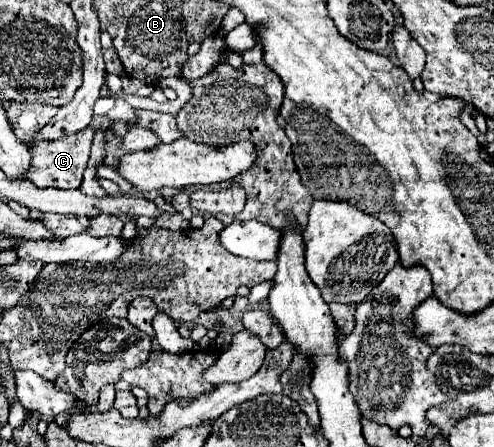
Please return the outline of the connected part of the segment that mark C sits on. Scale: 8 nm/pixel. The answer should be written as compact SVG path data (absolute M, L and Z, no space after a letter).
M86 127L78 133L66 135L58 141L36 141L32 145L32 165L28 171L30 181L36 187L54 187L54 189L78 189L82 183L82 173L86 169L86 161L90 157L90 147L94 139L94 127Z

